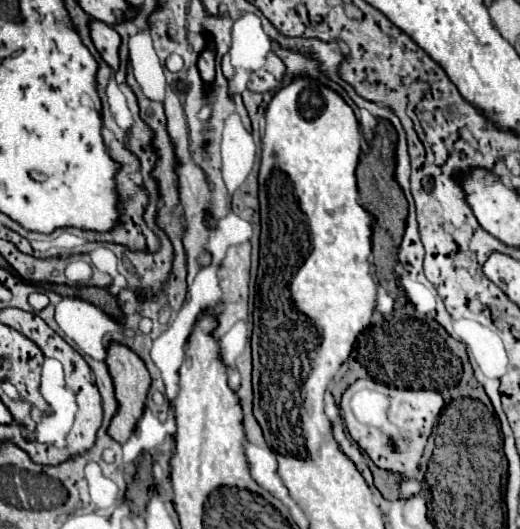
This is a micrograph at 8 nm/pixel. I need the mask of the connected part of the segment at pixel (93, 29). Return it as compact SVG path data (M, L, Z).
M94 21L90 25L90 35L92 35L92 41L96 45L96 49L100 51L100 55L104 57L104 61L114 69L118 71L120 67L120 55L118 55L118 49L120 49L120 35L106 23L102 21Z

